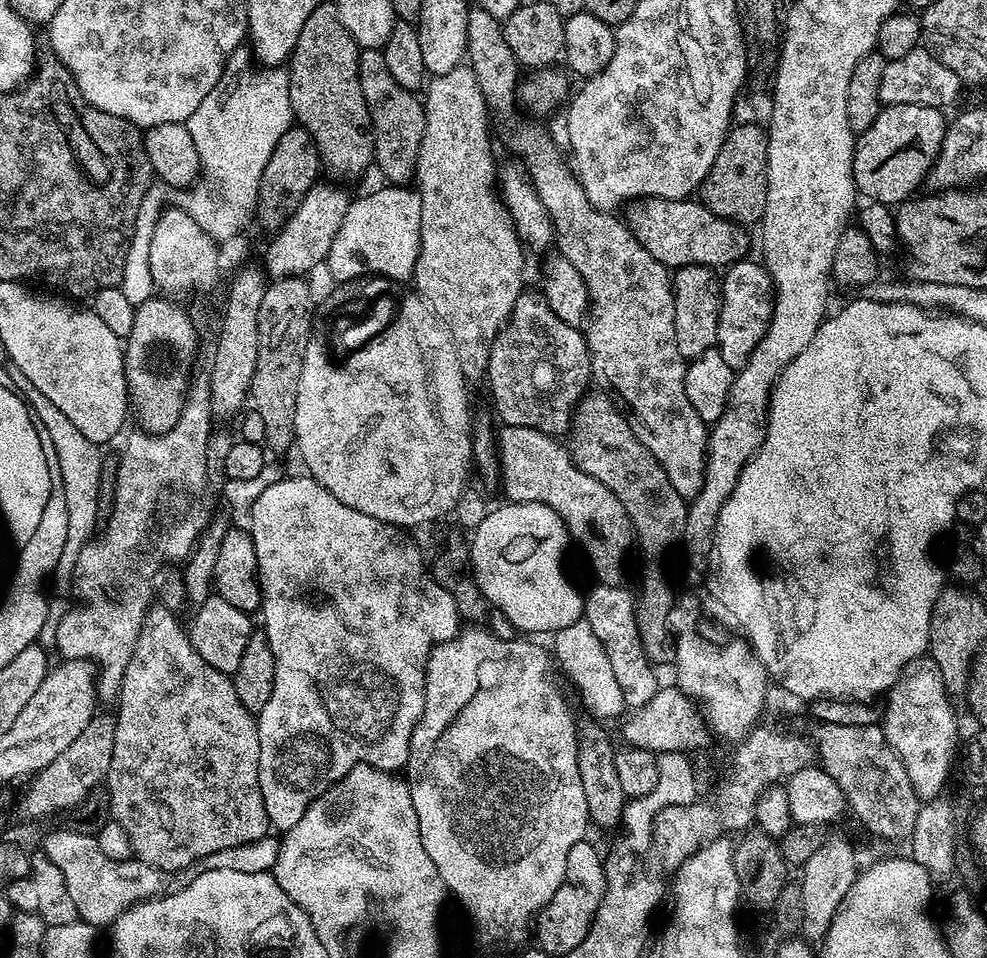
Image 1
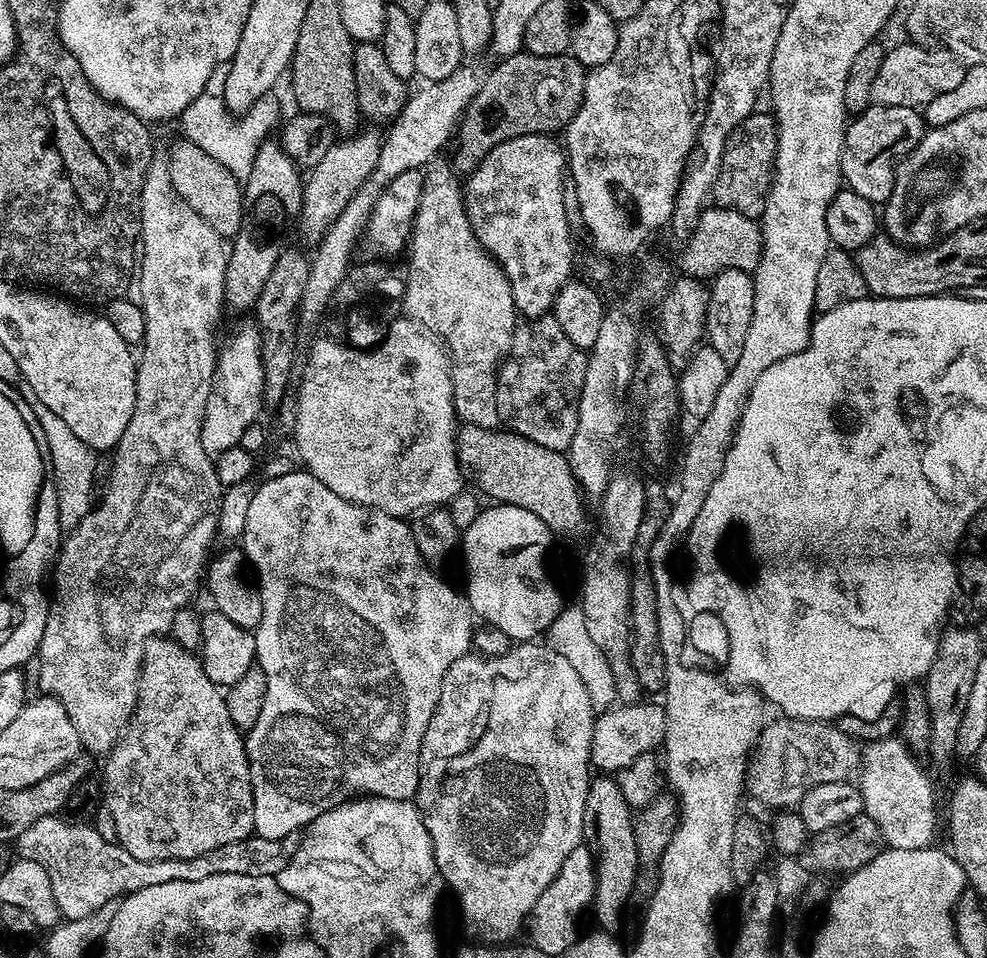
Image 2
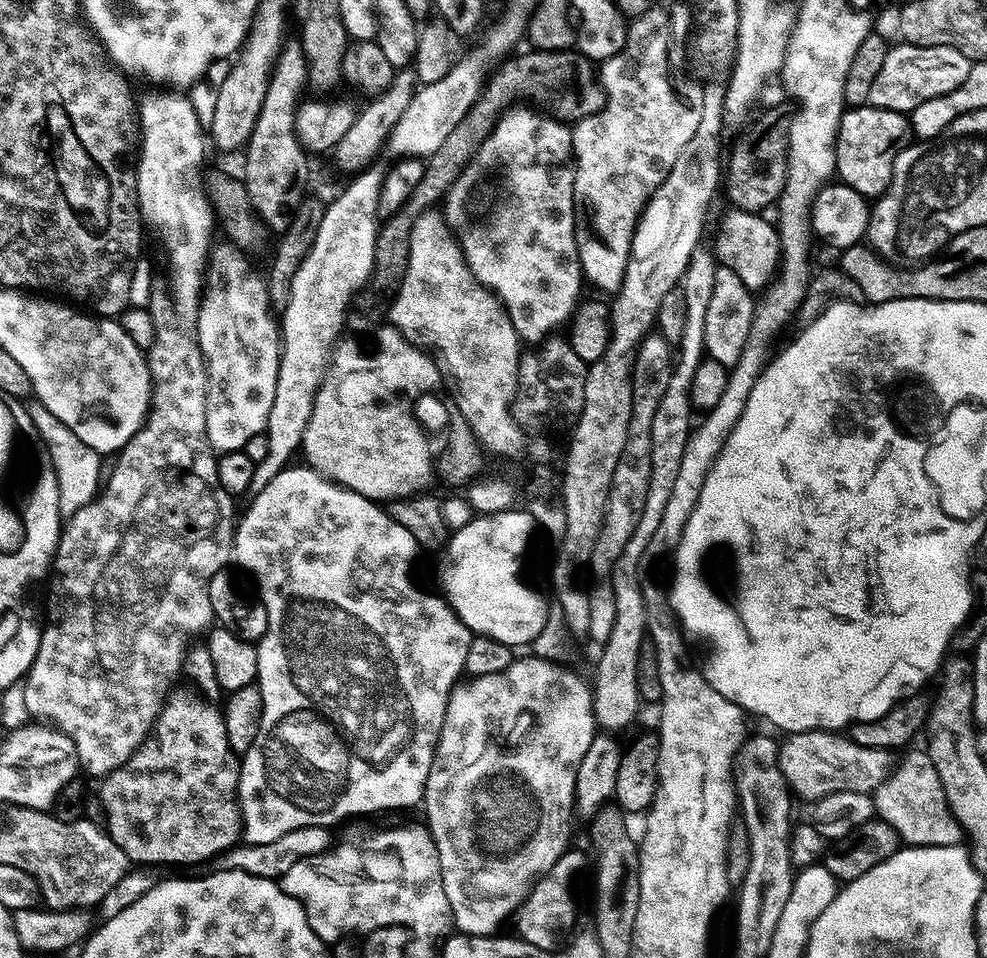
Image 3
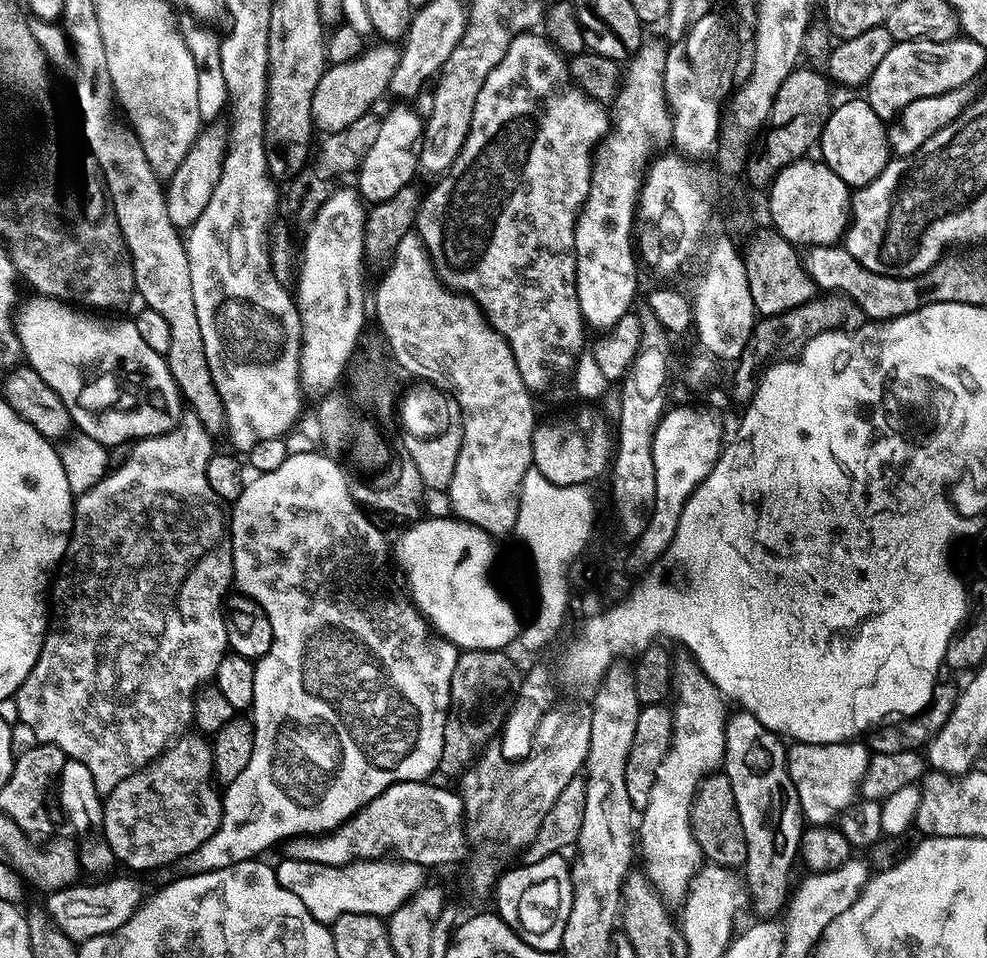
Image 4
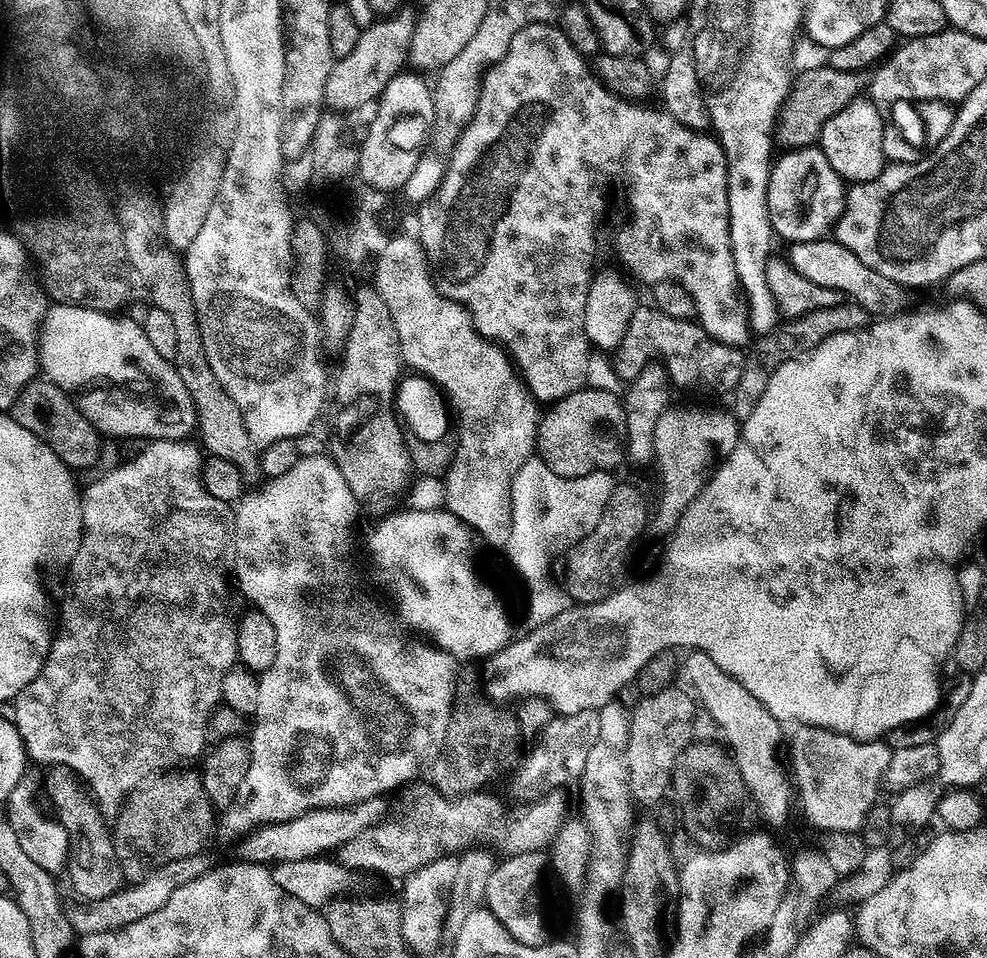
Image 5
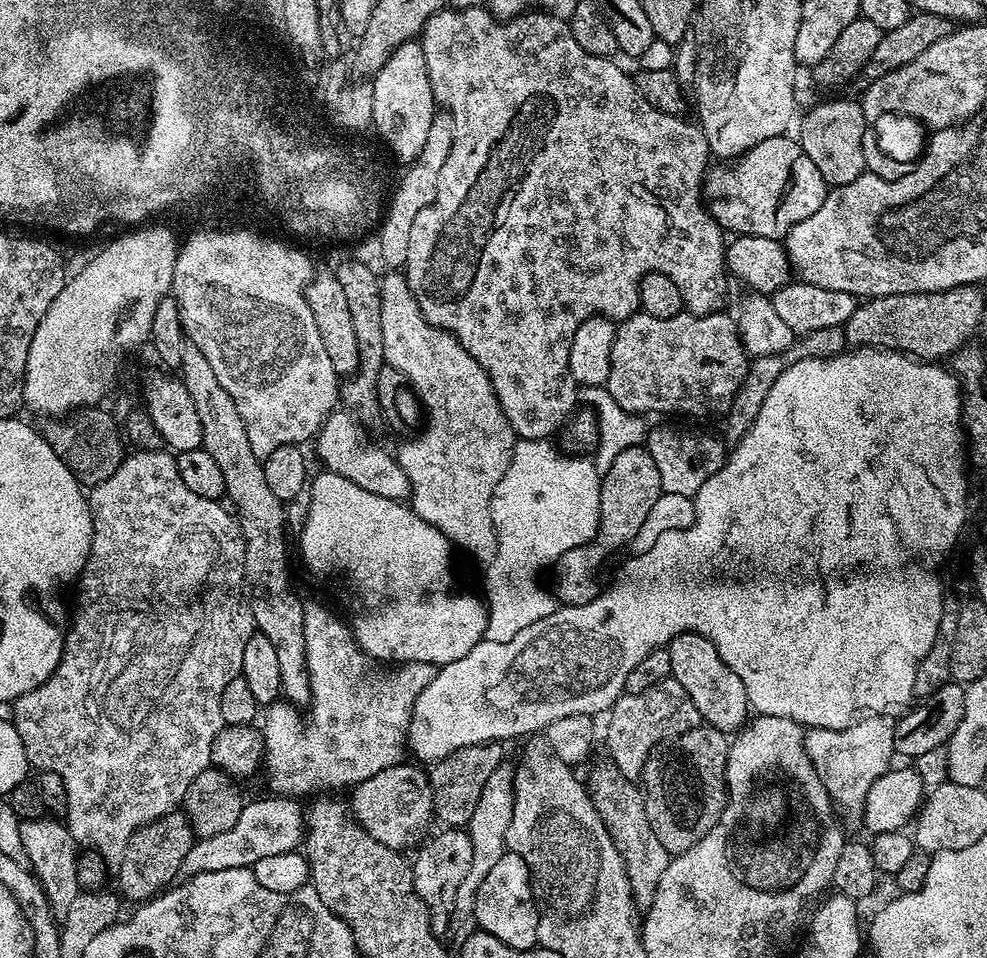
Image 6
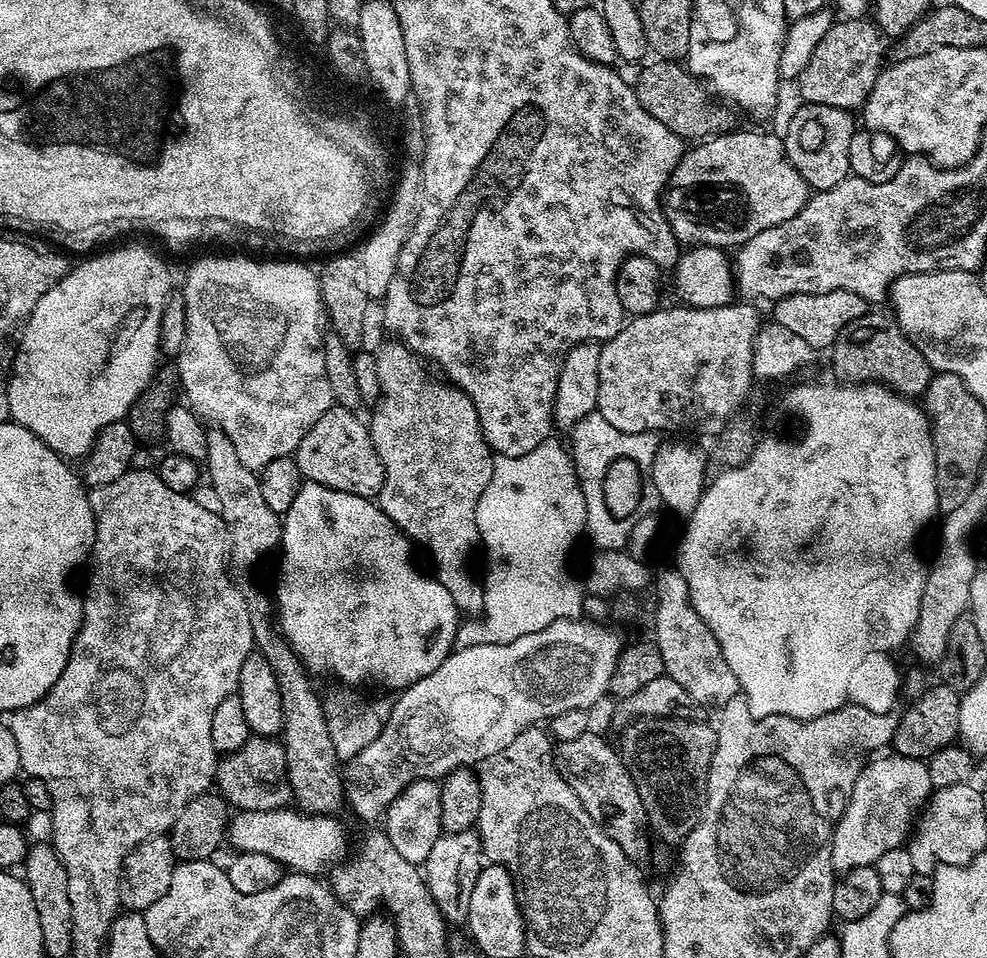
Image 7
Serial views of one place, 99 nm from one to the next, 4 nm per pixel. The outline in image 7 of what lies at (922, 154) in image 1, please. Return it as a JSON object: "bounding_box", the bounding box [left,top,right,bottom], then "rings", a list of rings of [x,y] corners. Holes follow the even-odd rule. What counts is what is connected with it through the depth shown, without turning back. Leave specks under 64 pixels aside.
{"bounding_box":[782,104,858,192],"rings":[[[817,104],[799,105],[800,109],[792,116],[788,129],[782,132],[784,153],[788,161],[802,174],[809,189],[825,192],[851,173],[850,140],[858,131],[858,120],[852,112],[838,106],[818,106]]]}

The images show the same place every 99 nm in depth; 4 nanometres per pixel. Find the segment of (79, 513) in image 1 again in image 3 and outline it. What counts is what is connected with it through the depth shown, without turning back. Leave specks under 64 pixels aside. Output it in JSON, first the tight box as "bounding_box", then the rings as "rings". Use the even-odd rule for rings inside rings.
{"bounding_box":[26,399,101,518],"rings":[[[29,399],[26,407],[34,426],[38,430],[38,434],[42,438],[44,448],[48,452],[52,469],[56,475],[58,490],[60,491],[58,494],[60,515],[64,518],[73,516],[82,506],[86,506],[93,500],[101,487],[101,453],[94,451],[90,446],[86,446],[86,442],[82,442],[82,438],[78,438],[78,434],[74,434],[74,430],[70,430],[70,426],[58,422],[58,418],[54,418],[54,414],[50,414],[50,410],[46,410],[46,406],[42,406],[40,400]]]}

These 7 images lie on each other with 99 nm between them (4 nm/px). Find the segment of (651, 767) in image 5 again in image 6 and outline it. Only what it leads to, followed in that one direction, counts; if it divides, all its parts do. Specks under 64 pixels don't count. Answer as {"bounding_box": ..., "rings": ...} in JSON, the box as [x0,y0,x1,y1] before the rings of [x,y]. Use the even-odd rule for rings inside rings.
{"bounding_box":[608,678,701,781],"rings":[[[671,678],[658,682],[658,686],[650,686],[650,690],[642,690],[642,694],[625,692],[618,697],[610,711],[608,719],[608,756],[626,778],[639,781],[645,773],[650,757],[657,751],[663,740],[675,742],[686,730],[701,723],[698,710],[691,700],[690,694],[682,690],[677,680]]]}

